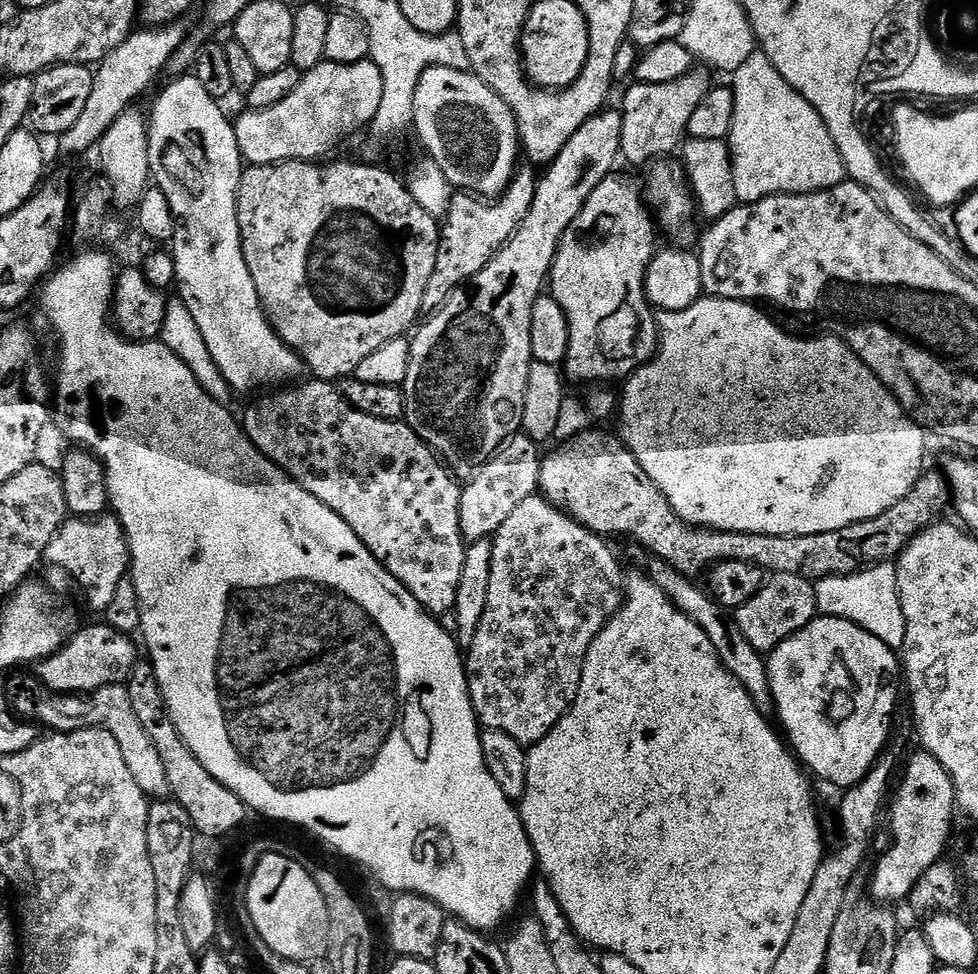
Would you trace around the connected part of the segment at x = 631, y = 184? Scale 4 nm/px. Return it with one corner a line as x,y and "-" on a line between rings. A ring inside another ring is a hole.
613,174
598,182
598,190
590,194
578,218
570,222
570,230
562,234
547,287
558,306
562,306
570,326
570,346
562,365
569,381
596,384
592,386
608,386
611,380
624,382
655,356
660,347
661,330
657,313
644,292
644,283
650,262
658,251
656,232
658,224
646,203
641,181
639,184
632,176

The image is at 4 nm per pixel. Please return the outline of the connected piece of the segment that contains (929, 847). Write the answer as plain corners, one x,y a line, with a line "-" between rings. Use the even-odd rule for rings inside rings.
916,750
909,758
908,765
905,768
903,765
894,792
890,816
891,812
892,845
877,862
872,872
872,884
870,880
870,895
877,902
907,901
926,870
930,870
930,866
937,864
945,855
944,847
952,832
952,819
958,816
958,805
954,782
938,758
923,750

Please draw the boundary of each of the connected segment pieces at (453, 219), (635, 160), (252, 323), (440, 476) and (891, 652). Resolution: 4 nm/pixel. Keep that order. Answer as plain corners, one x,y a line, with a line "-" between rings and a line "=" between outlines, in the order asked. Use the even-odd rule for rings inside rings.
521,167
508,183
508,191
503,196
495,197
491,202
471,192
457,191
453,195
452,201
448,203
448,213
440,224
438,258
434,262
434,274
430,274
430,282
426,282
426,294
422,294
421,313
431,314
438,311
456,289
464,287
479,272
486,270
490,258
494,258
494,254
498,254
498,250
502,250
502,246
506,246
506,242
516,233
518,226
522,226
522,218
530,214
538,179
537,173
532,173
533,169
528,168
=
696,66
674,82
633,83
633,88
624,96
624,108
622,107
621,157
632,164
648,166
667,157
664,156
667,152
675,153
685,139
694,110
698,110
698,106
702,106
702,102
708,97
708,74
710,72
707,67
=
180,74
172,79
176,80
170,81
157,94
156,101
152,104
152,112
150,111
148,116
148,137
150,138
152,180
155,187
160,188
162,194
166,194
166,198
170,201
170,210
174,210
174,218
176,219
176,236
170,241
170,251
176,263
176,284
178,289
180,288
180,292
178,292
179,299
183,300
185,306
190,310
194,322
198,322
198,330
202,330
202,338
206,338
206,347
210,350
210,358
214,358
218,370
222,370
222,378
226,378
226,382
232,387
233,393
252,392
255,388
268,390
273,386
287,385
297,379
295,376
302,372
302,365
299,356
281,342
278,334
268,324
268,319
264,316
264,308
260,305
258,290
254,290
254,278
250,278
250,270
246,266
246,258
242,254
242,238
238,226
238,186
240,185
242,171
242,157
233,121
230,116
228,120
227,114
220,109
223,108
221,101
210,98
210,94
206,94
206,89
203,88
202,82
198,82
196,75
=
315,378
309,381
309,384
297,383
261,395
264,397
250,405
248,413
242,416
244,432
266,459
298,482
302,490
314,494
322,506
334,510
334,514
358,534
372,557
410,590
425,612
443,617
444,613
455,609
458,586
462,582
466,545
458,522
461,481
452,475
432,447
418,438
408,423
370,418
370,414
362,414
350,406
335,383
=
817,615
816,619
811,620
806,627
798,630
798,634
786,638
786,642
779,644
767,657
767,662
770,690
776,703
775,719
780,720
779,727
796,759
813,777
821,776
826,783
833,784
834,787
840,788
839,790
853,788
855,784
862,782
862,778
866,778
866,774
876,765
876,759
887,749
884,747
887,746
888,735
892,732
892,715
896,712
896,683
901,683
902,680
902,660
897,649
886,646
886,642
882,642
882,638
874,638
874,634
870,634
870,630
862,630
862,626
858,626
854,622
837,616

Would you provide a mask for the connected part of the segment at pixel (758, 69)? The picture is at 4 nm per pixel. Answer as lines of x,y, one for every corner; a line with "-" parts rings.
763,50
752,53
731,80
734,122
726,143
732,155
734,189
740,204
757,204
762,198
783,192
821,192
844,183
842,154
838,154
822,114
774,70

